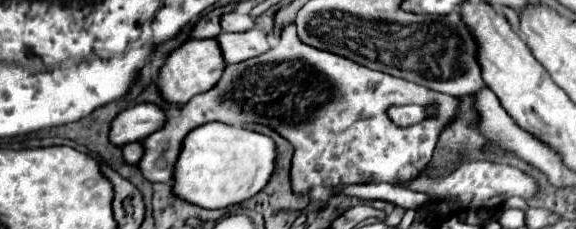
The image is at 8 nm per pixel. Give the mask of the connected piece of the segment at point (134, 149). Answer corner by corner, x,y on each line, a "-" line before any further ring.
125,144
123,148
121,148
121,154
123,154
123,160
127,162
127,164
137,164
141,158
141,154
143,154
143,148
141,148
141,144

